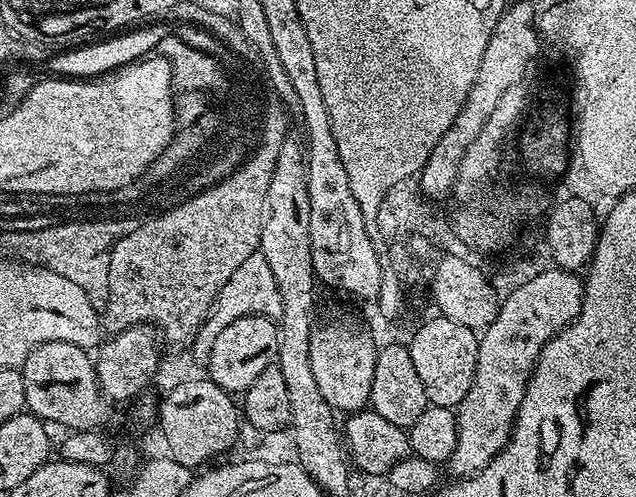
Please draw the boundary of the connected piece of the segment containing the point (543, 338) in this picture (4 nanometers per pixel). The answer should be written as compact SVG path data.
M548 268L526 276L521 285L504 294L495 319L480 334L475 379L471 391L467 391L463 403L455 410L457 446L447 463L454 478L479 472L503 451L543 347L555 334L572 325L581 313L581 301L585 297L582 278L568 269Z

